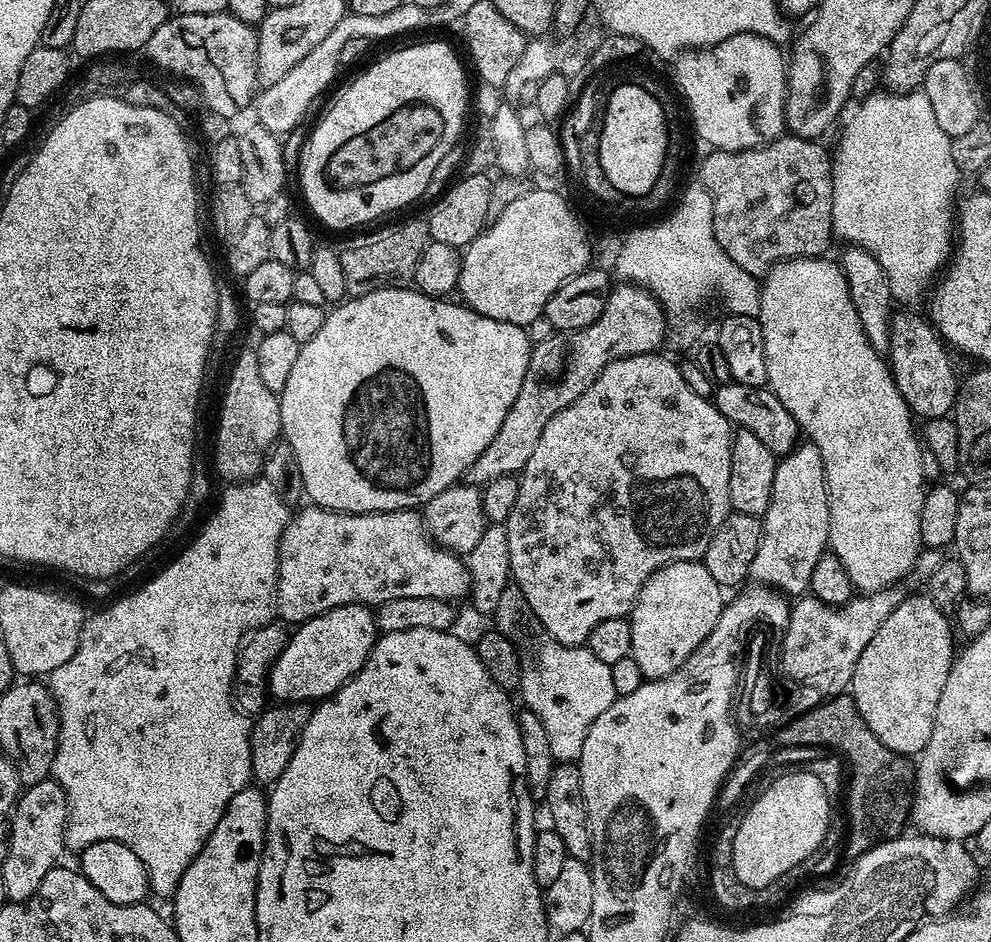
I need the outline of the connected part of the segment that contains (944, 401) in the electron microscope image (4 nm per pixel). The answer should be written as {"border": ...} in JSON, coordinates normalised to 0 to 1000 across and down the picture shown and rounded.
{"border":[[[904,329],[899,332],[897,367],[894,373],[894,383],[906,410],[906,418],[910,418],[916,428],[921,443],[928,445],[929,442],[929,447],[957,442],[964,434],[967,411],[967,398],[961,392],[961,382],[957,379],[958,370],[931,334],[923,335],[920,329],[908,330],[912,331]]]}

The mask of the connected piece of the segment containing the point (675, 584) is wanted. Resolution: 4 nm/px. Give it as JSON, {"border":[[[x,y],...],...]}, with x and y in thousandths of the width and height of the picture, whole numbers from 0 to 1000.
{"border":[[[689,594],[668,601],[648,622],[636,651],[638,691],[651,722],[667,722],[692,703],[720,669],[733,640],[732,630],[706,594]]]}

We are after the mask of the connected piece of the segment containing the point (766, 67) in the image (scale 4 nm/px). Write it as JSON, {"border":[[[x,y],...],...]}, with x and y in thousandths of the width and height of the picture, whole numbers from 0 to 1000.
{"border":[[[746,34],[737,40],[733,40],[729,45],[719,47],[716,51],[700,51],[691,53],[681,61],[682,67],[682,89],[686,92],[686,98],[690,101],[690,106],[694,109],[694,123],[698,126],[697,139],[702,139],[708,148],[715,154],[718,159],[729,161],[748,161],[754,157],[768,157],[770,153],[776,153],[778,149],[783,149],[785,145],[792,143],[793,133],[791,130],[791,100],[793,97],[794,77],[793,77],[793,59],[792,56],[787,56],[784,44],[774,42],[772,38],[765,36],[757,36],[756,34]]]}

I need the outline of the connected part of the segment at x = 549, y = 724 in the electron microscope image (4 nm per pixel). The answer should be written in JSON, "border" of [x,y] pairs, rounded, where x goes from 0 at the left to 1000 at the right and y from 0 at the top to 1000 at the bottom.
{"border":[[[556,677],[550,680],[541,692],[541,706],[527,718],[527,735],[530,735],[529,743],[533,746],[530,748],[547,762],[551,783],[555,787],[555,800],[559,800],[561,808],[581,809],[587,800],[587,788],[591,788],[593,772],[603,758],[616,754],[622,744],[618,706],[599,699],[592,686],[576,688],[562,684]]]}

